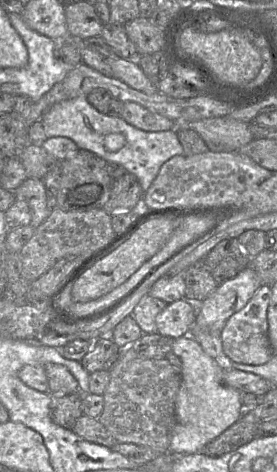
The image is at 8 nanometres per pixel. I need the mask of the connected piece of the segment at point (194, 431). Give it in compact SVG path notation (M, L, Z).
M190 335L175 338L172 350L181 360L181 385L175 401L175 424L169 452L174 456L199 453L209 442L237 422L245 412L242 394L222 380L225 371Z

